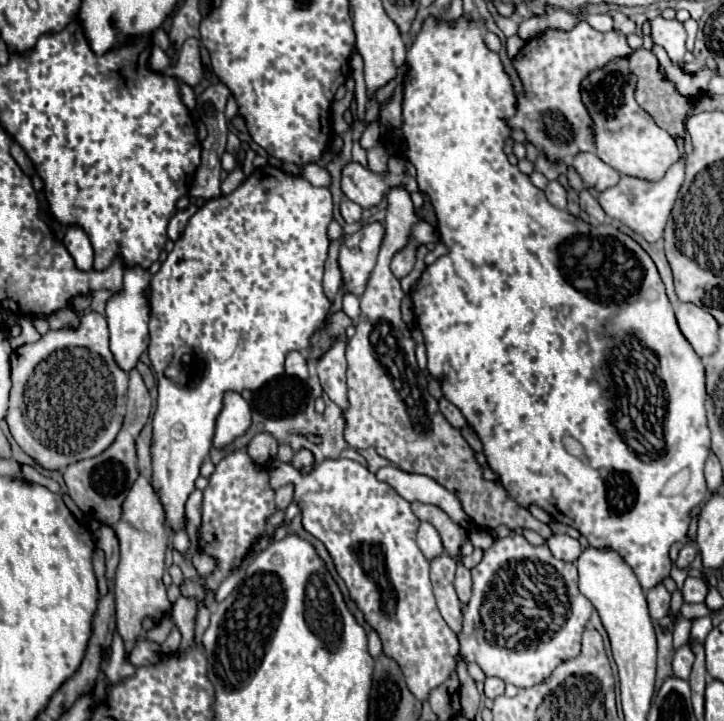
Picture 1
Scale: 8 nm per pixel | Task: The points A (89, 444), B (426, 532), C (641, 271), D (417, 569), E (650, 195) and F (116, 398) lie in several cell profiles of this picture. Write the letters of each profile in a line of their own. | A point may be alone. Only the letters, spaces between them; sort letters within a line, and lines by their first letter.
A F
B
C
D
E

